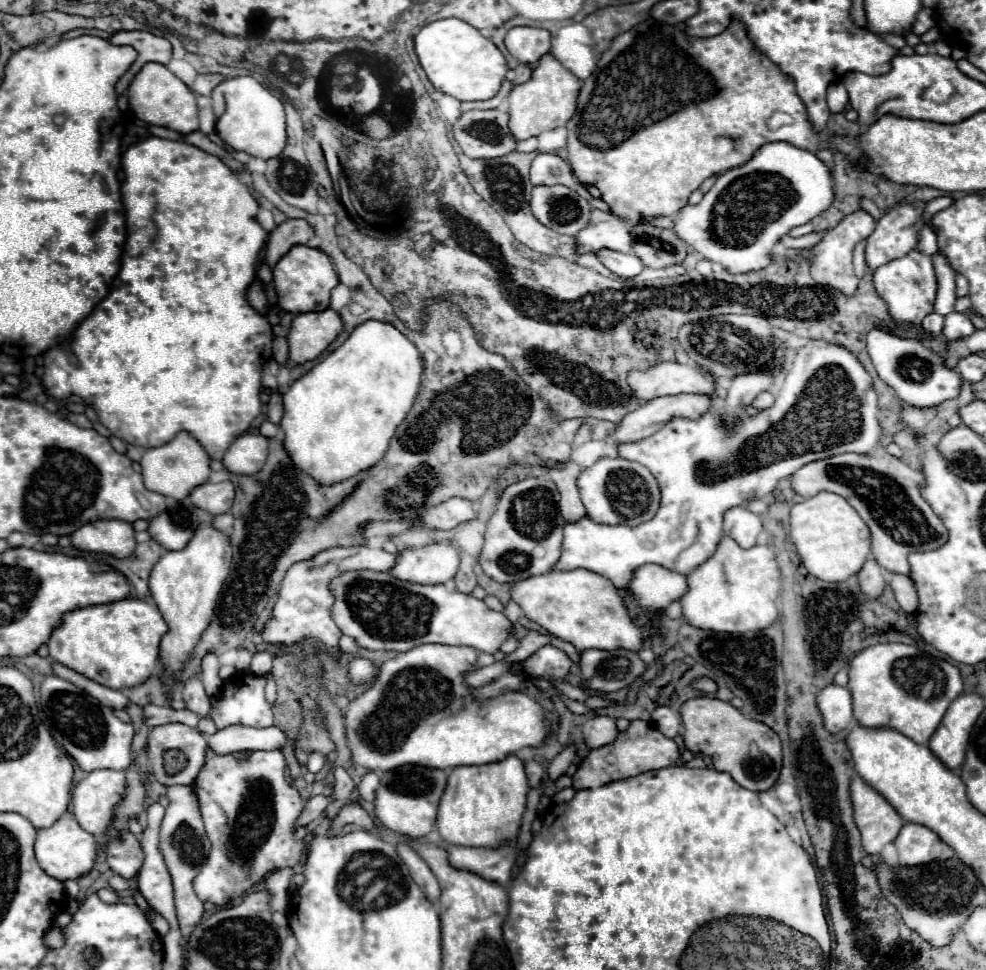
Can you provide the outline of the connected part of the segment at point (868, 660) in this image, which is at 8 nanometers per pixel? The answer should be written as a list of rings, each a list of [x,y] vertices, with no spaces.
[[[882,643],[860,651],[850,661],[848,689],[854,701],[854,721],[860,727],[888,727],[918,745],[926,745],[938,729],[948,705],[962,693],[962,677],[958,667],[914,645]]]

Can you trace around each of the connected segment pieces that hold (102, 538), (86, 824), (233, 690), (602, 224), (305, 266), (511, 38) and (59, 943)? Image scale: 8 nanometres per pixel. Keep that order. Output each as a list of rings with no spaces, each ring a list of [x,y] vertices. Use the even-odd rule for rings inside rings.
[[[92,521],[92,525],[82,525],[80,529],[76,529],[76,533],[72,533],[72,543],[82,551],[106,553],[114,557],[128,557],[136,547],[134,529],[128,521]]]
[[[96,769],[90,771],[72,791],[72,813],[80,827],[92,833],[98,841],[104,837],[104,829],[108,829],[108,821],[112,821],[112,809],[116,809],[116,801],[124,797],[124,789],[128,789],[126,771],[120,769]]]
[[[236,673],[226,681],[216,703],[212,705],[212,721],[216,729],[244,725],[264,729],[272,725],[272,709],[264,699],[266,677],[252,673]]]
[[[594,209],[590,215],[590,225],[582,229],[578,235],[580,251],[596,251],[602,247],[630,253],[632,251],[632,235],[630,225],[618,219],[612,213],[604,213]]]
[[[306,245],[292,247],[274,267],[274,289],[278,295],[278,307],[288,313],[324,311],[330,305],[330,291],[338,285],[338,275],[326,253]]]
[[[512,27],[506,35],[506,49],[520,63],[536,65],[550,51],[550,33],[536,27]]]
[[[52,927],[46,937],[44,937],[44,943],[51,949],[60,948],[65,944],[65,938],[60,927]]]

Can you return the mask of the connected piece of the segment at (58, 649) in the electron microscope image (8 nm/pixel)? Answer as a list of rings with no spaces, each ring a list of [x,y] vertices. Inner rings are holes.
[[[122,599],[66,613],[62,625],[54,629],[50,637],[48,649],[56,663],[74,669],[104,687],[138,687],[152,677],[152,671],[160,663],[160,641],[166,631],[166,621],[154,603]]]

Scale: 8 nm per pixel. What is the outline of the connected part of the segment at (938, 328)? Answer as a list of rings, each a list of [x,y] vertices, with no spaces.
[[[930,313],[924,317],[922,321],[922,327],[932,333],[932,335],[940,335],[942,333],[942,327],[944,327],[944,317],[940,317],[938,313]]]

